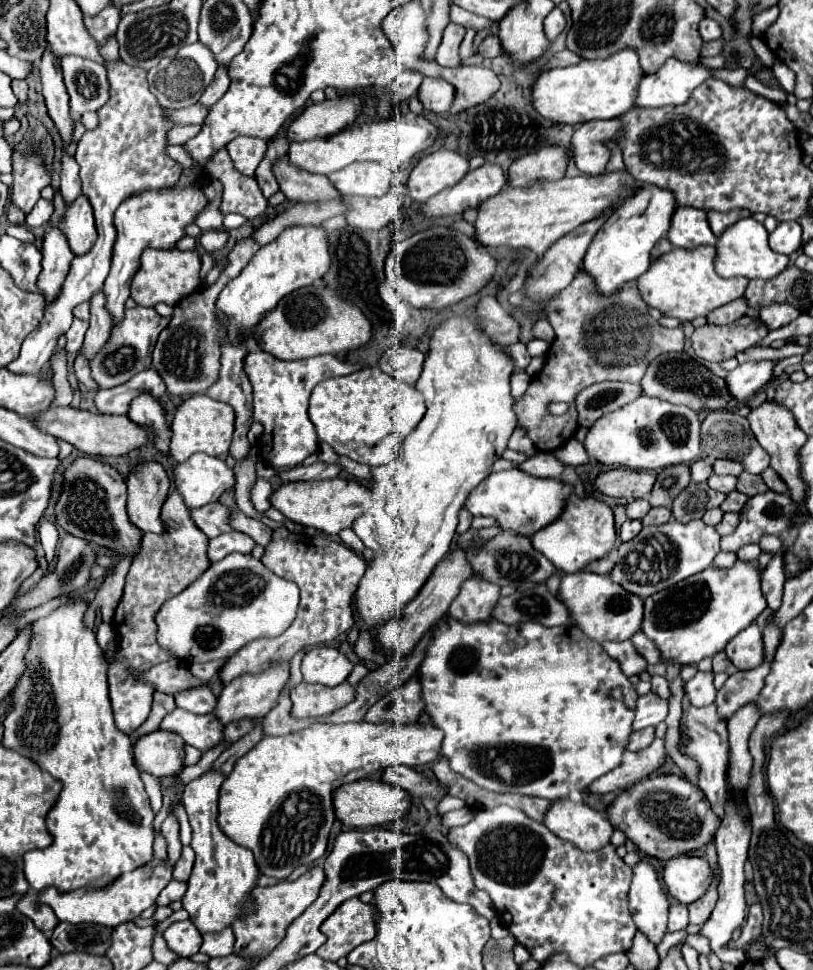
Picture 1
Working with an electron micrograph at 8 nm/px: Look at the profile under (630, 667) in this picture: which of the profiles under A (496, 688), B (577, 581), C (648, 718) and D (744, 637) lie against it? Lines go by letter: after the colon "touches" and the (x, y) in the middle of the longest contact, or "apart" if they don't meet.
A: touches (615, 660)
B: touches (616, 640)
C: apart
D: apart

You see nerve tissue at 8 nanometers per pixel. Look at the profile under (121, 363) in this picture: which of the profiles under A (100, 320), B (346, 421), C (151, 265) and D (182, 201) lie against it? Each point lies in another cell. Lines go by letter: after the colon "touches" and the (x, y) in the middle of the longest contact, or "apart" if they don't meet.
A: touches (102, 348)
B: apart
C: touches (146, 306)
D: touches (122, 320)

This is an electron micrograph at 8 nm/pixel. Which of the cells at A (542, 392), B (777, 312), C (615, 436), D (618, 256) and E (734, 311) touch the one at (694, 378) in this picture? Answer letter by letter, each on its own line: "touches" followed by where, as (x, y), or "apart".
A: touches (649, 363)
B: apart
C: touches (673, 403)
D: apart
E: apart

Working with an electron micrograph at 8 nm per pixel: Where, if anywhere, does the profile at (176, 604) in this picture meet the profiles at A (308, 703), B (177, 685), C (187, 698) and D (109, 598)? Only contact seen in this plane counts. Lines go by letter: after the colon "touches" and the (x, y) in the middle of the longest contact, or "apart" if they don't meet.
A: apart
B: touches (182, 662)
C: apart
D: apart

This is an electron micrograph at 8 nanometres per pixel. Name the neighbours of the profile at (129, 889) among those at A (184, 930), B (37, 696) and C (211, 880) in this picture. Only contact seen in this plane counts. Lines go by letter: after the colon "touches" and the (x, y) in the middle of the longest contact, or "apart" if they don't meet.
A: apart
B: touches (92, 888)
C: apart

